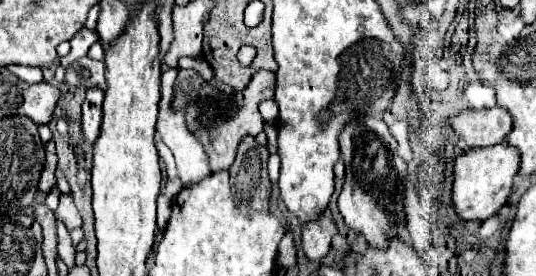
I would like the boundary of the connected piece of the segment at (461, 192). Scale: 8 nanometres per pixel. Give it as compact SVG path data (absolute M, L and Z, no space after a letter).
M508 142L490 146L490 148L472 148L464 154L460 154L454 162L454 190L452 190L452 202L456 206L456 212L462 220L486 220L502 206L506 206L510 194L514 176L518 174L520 166L520 152L510 146Z

